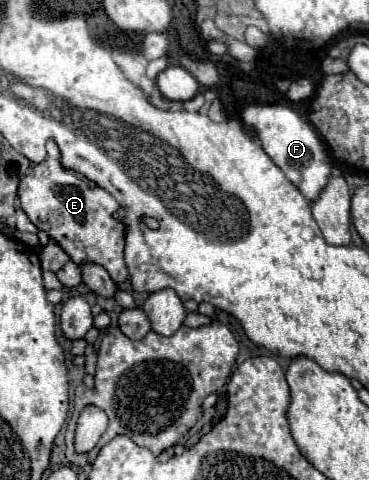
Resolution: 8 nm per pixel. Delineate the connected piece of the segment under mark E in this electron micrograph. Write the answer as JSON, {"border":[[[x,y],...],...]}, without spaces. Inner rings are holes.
{"border":[[[47,140],[47,158],[45,162],[33,164],[31,172],[23,176],[19,184],[21,208],[29,220],[43,232],[49,234],[61,248],[71,256],[75,264],[95,262],[107,268],[115,284],[121,284],[129,278],[127,266],[123,262],[123,244],[125,244],[125,224],[115,218],[121,208],[119,202],[95,182],[89,182],[83,174],[61,166],[59,146],[53,140]]]}

